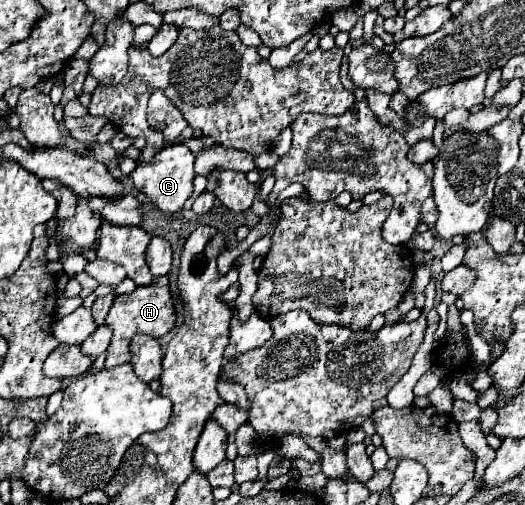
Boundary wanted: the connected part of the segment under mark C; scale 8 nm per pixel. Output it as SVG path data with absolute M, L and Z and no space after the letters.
M171 144L165 146L155 158L147 164L139 164L129 178L133 180L135 188L147 196L147 200L161 212L177 212L183 208L185 200L193 194L193 180L195 180L195 170L193 170L193 152L183 144Z

